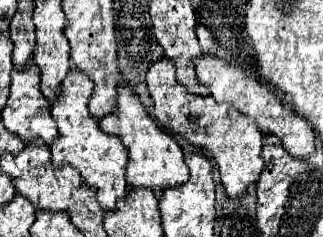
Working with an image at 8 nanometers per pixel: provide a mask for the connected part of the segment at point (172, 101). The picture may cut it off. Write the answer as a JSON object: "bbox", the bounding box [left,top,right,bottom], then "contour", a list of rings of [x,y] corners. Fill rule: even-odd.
{"bbox":[146,60,264,198],"contour":[[[158,60],[156,64],[152,64],[146,74],[146,84],[154,100],[154,116],[158,124],[208,152],[218,166],[226,194],[230,198],[244,196],[248,186],[254,184],[264,170],[264,160],[260,154],[264,136],[256,128],[256,124],[230,104],[216,102],[212,96],[202,98],[184,90],[184,86],[176,82],[174,64],[170,60]]]}

